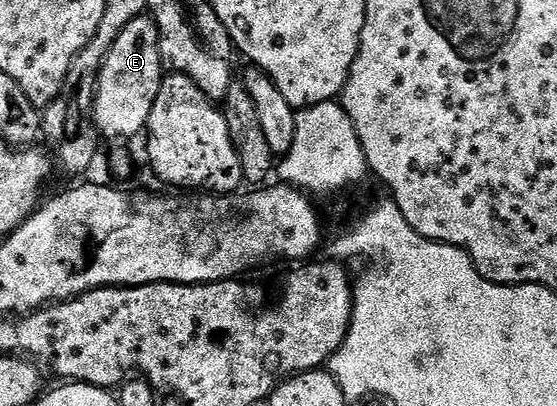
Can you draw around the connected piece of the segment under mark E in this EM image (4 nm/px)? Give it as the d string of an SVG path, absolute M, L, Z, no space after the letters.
M149 16L131 20L131 24L119 32L119 40L115 40L103 68L97 73L93 123L102 139L133 138L144 131L163 77L160 39L157 25Z

